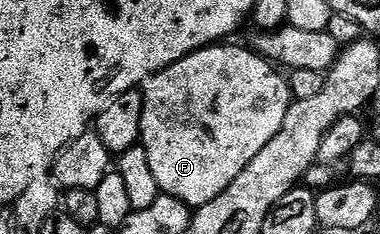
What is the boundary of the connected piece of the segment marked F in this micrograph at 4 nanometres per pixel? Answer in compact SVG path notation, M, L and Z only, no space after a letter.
M214 44L205 47L204 50L197 50L194 54L188 54L183 60L163 68L157 74L152 74L143 84L145 103L143 104L139 145L147 152L147 160L151 163L151 173L155 176L155 184L159 184L162 195L179 200L184 206L190 208L211 204L211 200L215 200L215 196L222 194L231 184L231 180L235 180L235 176L239 176L239 172L243 172L243 168L247 168L247 164L251 164L251 160L255 160L255 156L259 156L259 152L263 152L263 148L267 148L271 136L275 136L275 132L279 132L279 128L283 128L283 116L287 116L287 108L291 101L286 75L274 63L268 62L252 49L244 50L241 46L229 45L233 44Z

